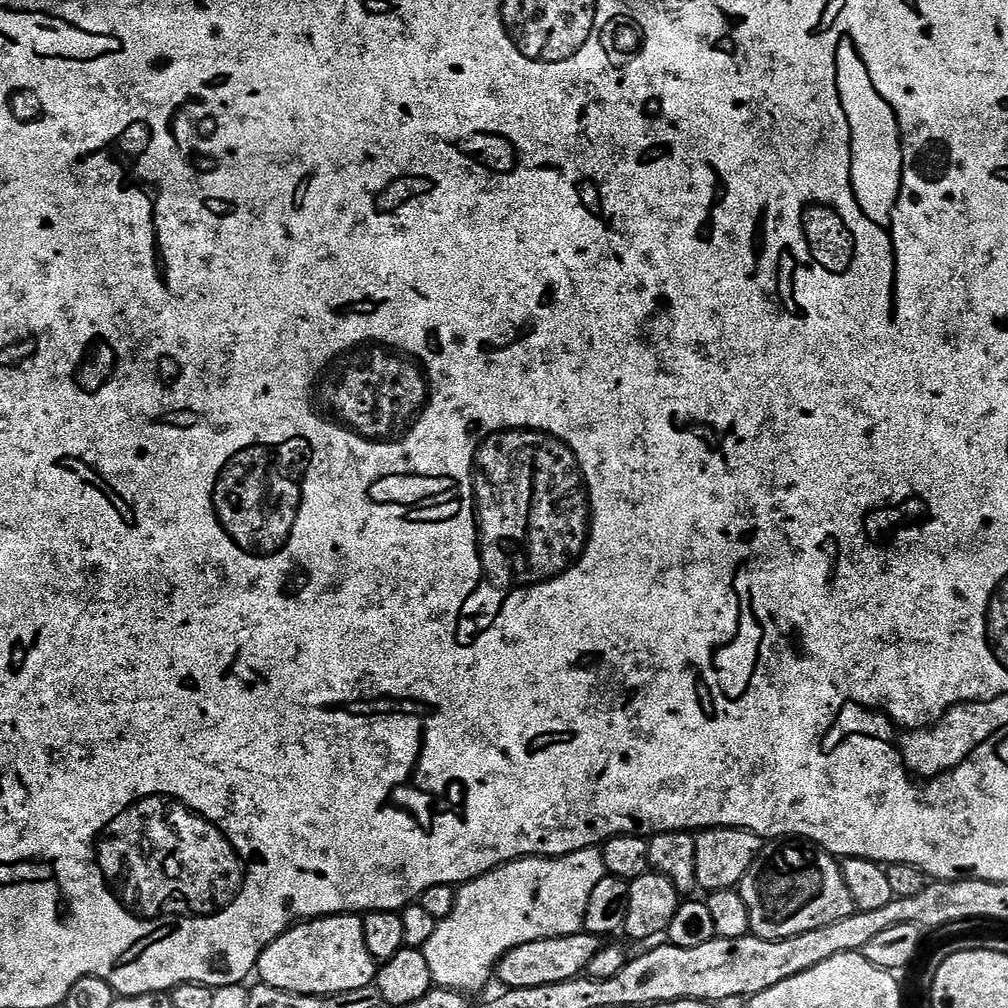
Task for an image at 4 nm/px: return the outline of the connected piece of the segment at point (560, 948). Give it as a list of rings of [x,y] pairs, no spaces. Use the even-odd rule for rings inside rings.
[[[579,931],[572,936],[559,936],[526,942],[503,956],[494,969],[494,976],[504,983],[505,989],[550,986],[550,982],[566,982],[575,976],[587,973],[590,958],[598,954],[602,946],[601,937],[591,932]]]

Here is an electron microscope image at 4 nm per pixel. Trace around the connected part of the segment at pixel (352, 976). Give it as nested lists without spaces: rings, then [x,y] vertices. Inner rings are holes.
[[[359,915],[322,916],[297,922],[258,958],[256,972],[265,984],[303,996],[333,996],[373,987],[378,961],[366,950],[364,922]]]

